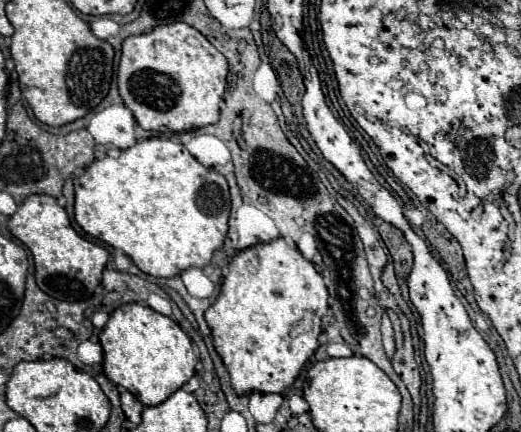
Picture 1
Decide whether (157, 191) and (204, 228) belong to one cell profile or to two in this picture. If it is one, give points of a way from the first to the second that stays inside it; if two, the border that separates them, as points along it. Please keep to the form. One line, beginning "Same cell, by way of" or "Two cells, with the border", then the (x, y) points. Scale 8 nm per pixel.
Same cell, by way of (171, 194)

